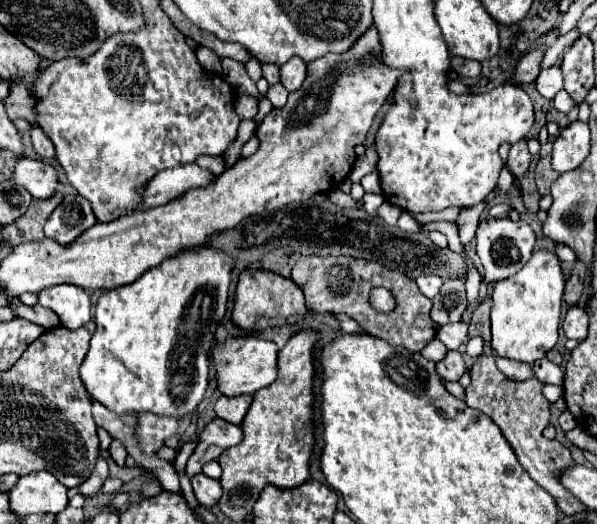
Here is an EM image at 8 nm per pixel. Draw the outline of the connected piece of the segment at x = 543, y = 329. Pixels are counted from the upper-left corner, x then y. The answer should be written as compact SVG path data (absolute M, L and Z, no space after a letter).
M539 249L529 259L527 267L517 275L497 281L493 287L491 309L491 347L497 355L521 363L533 363L545 357L557 343L557 329L561 321L561 303L565 291L565 277L561 261L553 251Z

